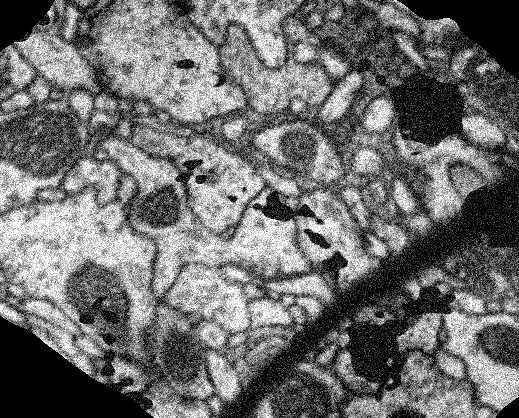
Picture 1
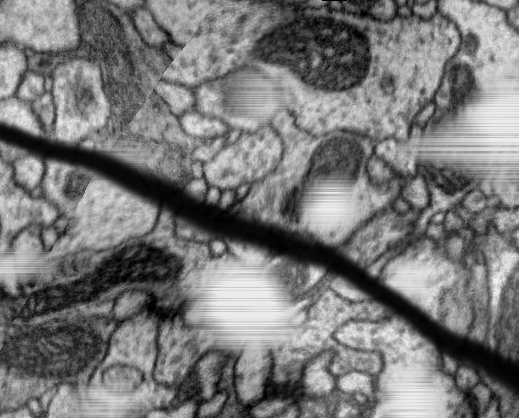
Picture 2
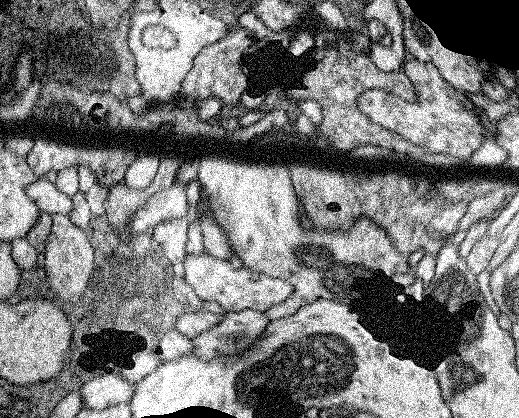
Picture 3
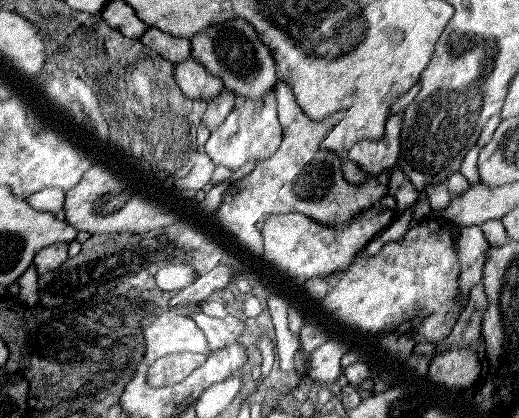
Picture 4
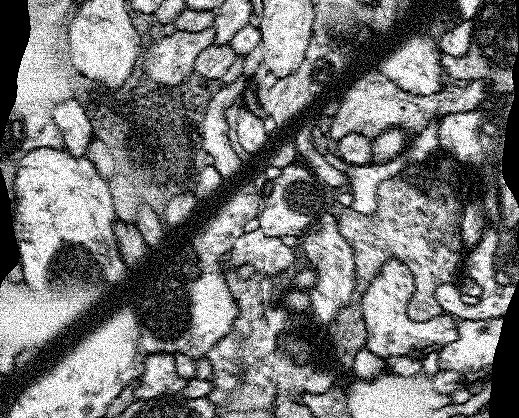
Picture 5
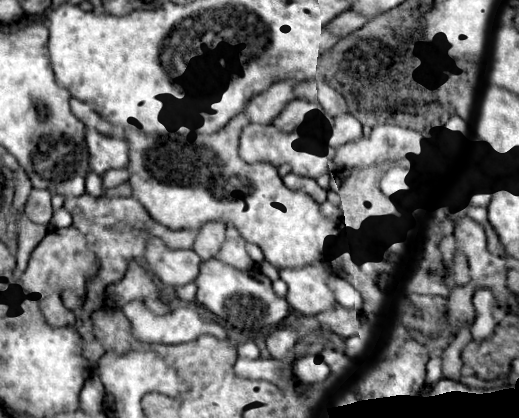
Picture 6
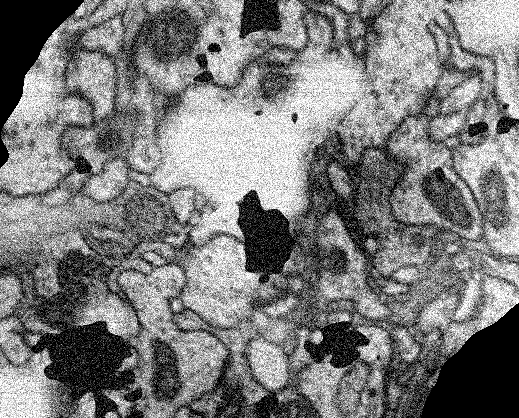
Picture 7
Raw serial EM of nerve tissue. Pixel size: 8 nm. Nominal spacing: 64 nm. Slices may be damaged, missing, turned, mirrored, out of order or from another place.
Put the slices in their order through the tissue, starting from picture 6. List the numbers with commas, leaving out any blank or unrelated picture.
6, 5, 3, 2, 4, 1, 7

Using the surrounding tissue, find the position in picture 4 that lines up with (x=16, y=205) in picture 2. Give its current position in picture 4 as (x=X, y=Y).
(x=39, y=227)

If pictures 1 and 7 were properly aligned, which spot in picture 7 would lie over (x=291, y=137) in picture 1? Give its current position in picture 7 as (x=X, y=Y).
(x=339, y=250)

